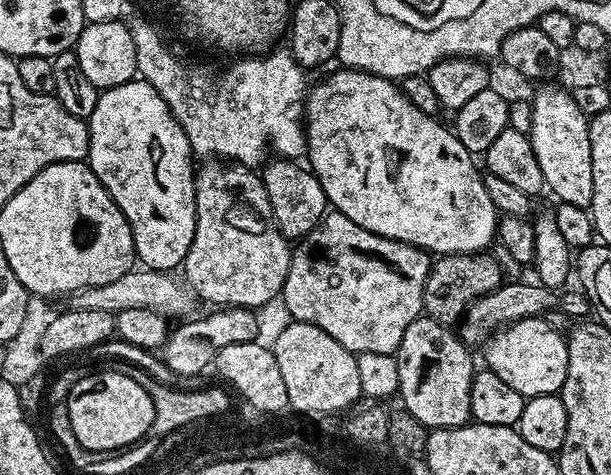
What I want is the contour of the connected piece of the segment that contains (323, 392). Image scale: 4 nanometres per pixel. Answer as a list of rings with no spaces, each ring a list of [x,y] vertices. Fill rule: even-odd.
[[[292,320],[276,340],[272,350],[275,355],[275,363],[279,363],[279,372],[283,374],[283,384],[287,387],[290,410],[298,409],[301,413],[338,412],[337,414],[340,414],[363,396],[359,387],[359,367],[356,356],[351,351],[347,351],[343,343],[335,343],[335,339],[327,335],[327,331],[306,321]]]

